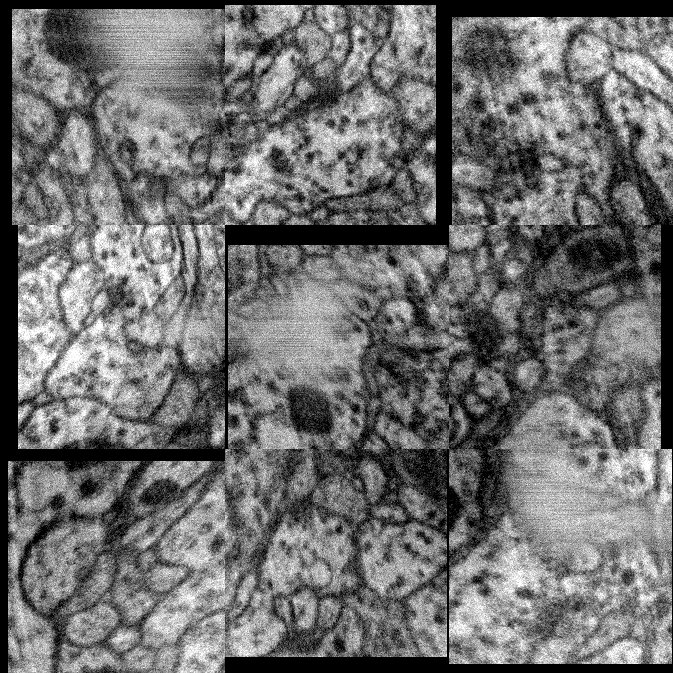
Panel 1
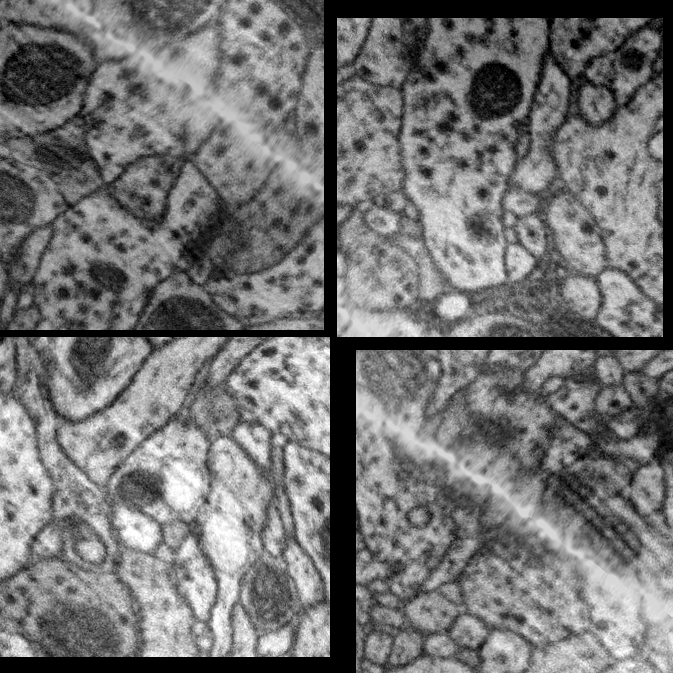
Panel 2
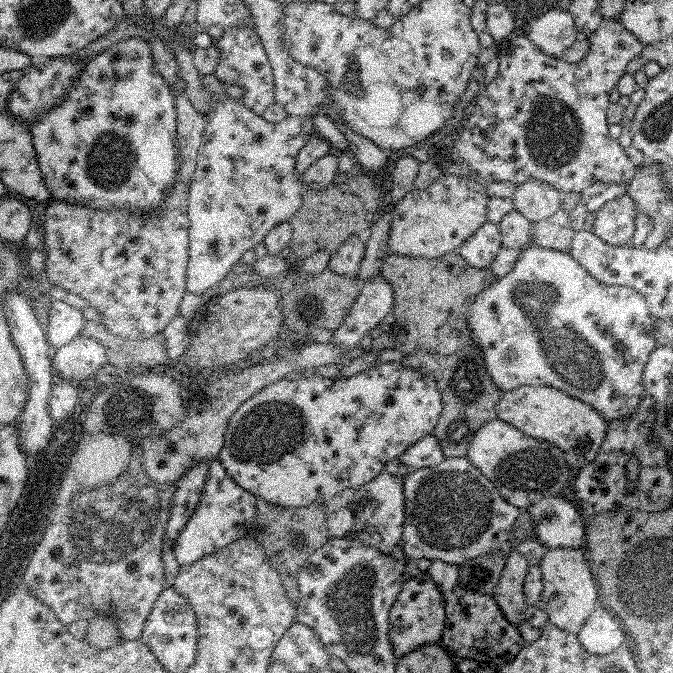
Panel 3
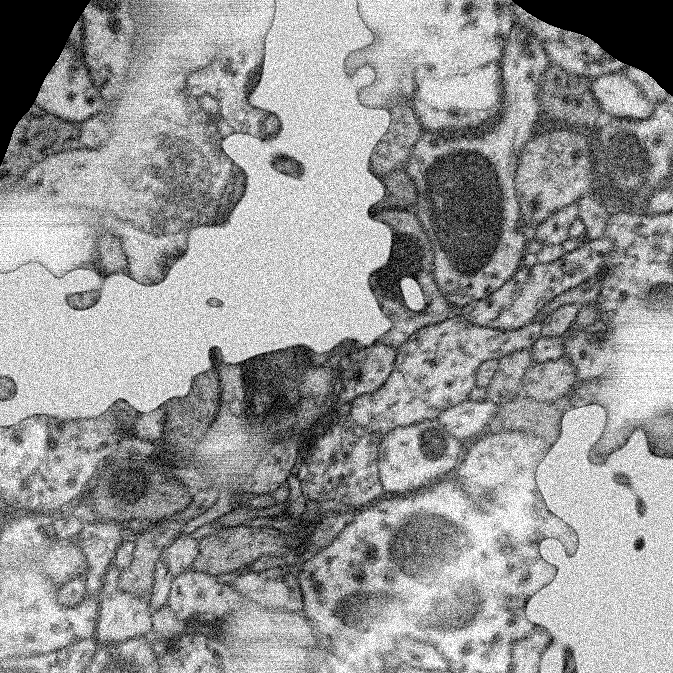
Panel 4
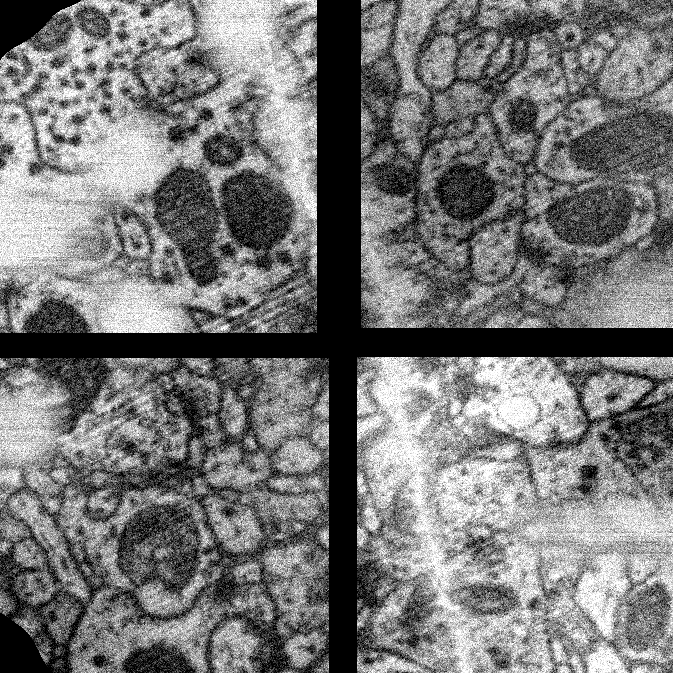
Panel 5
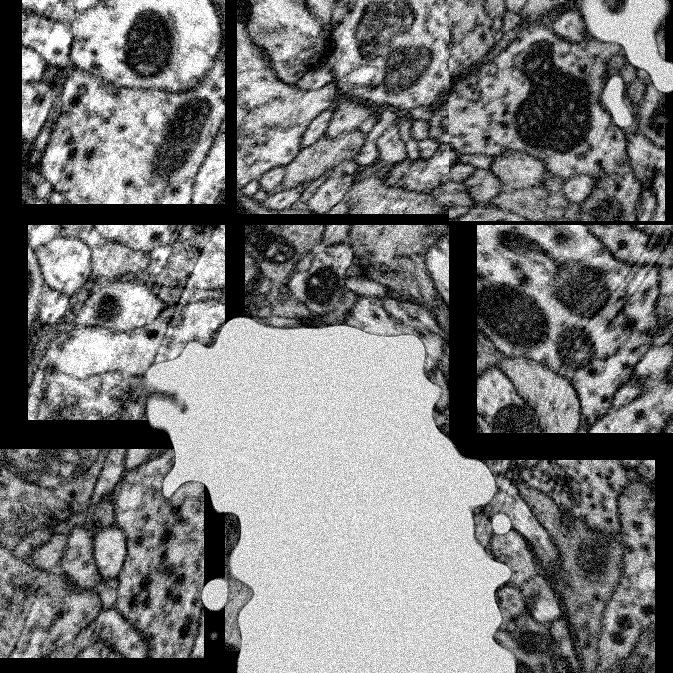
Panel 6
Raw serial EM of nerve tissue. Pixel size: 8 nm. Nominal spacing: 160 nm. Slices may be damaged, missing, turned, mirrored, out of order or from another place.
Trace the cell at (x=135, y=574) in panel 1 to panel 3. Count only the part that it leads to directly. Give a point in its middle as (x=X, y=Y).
(x=507, y=596)

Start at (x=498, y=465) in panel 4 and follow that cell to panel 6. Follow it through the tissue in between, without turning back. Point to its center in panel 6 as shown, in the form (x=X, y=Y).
(x=557, y=414)

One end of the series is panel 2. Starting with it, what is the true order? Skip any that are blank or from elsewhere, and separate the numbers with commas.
2, 3, 6, 5, 4, 1

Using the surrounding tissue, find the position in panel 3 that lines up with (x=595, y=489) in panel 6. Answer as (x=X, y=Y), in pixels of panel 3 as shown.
(x=667, y=494)

